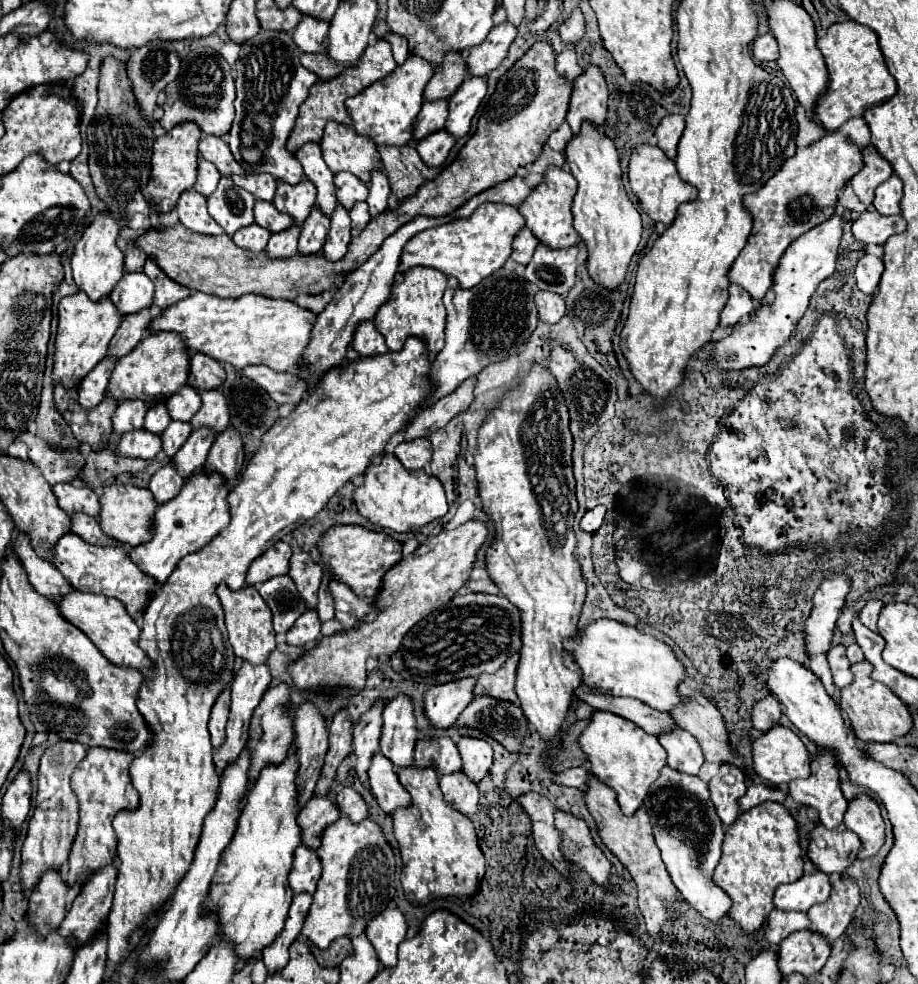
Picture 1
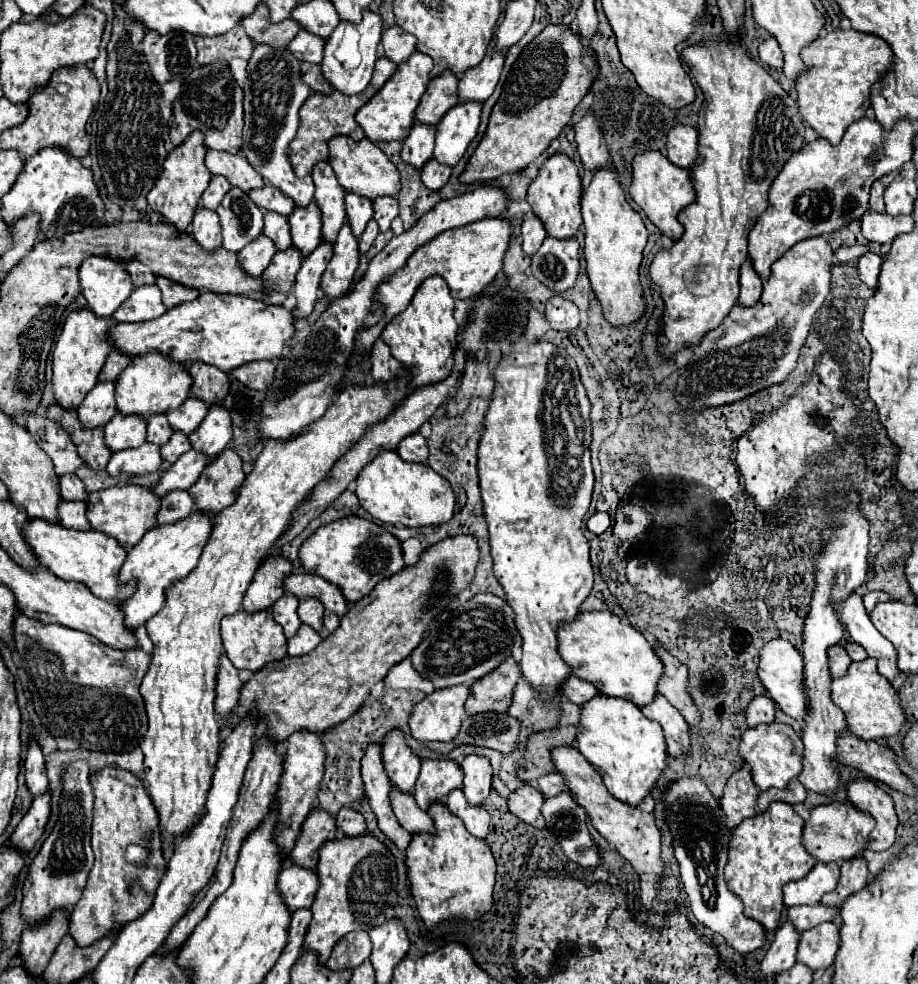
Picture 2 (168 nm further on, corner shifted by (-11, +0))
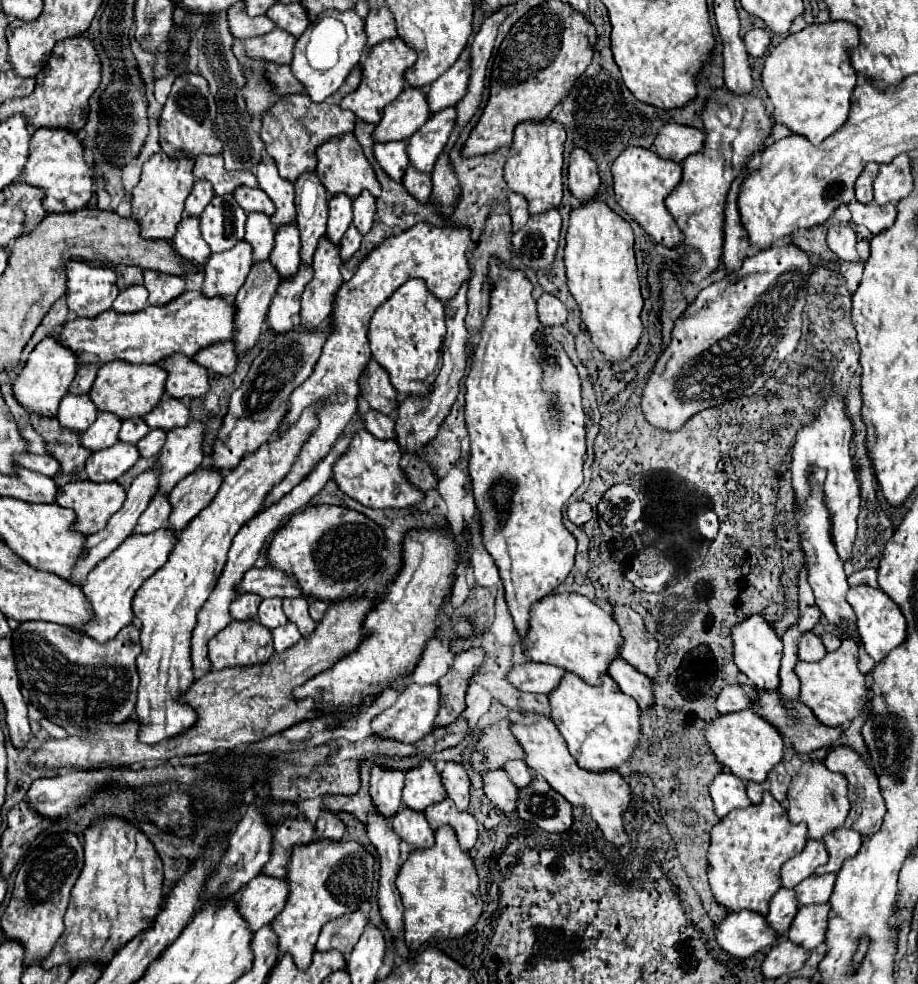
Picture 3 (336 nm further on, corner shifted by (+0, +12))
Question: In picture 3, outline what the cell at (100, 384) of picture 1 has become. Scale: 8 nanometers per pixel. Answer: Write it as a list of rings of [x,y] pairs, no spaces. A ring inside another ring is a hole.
[[[88,392],[86,394],[68,394],[64,396],[64,402],[60,402],[58,408],[58,422],[64,428],[72,428],[72,430],[80,430],[84,432],[94,420],[96,420],[98,408],[94,406],[94,402],[90,400]]]

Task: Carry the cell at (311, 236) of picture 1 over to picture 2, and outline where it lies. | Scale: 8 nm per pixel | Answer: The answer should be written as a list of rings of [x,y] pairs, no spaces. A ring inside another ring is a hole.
[[[321,242],[313,254],[309,254],[303,264],[301,270],[297,274],[295,286],[293,286],[293,294],[295,294],[295,310],[293,316],[295,320],[307,318],[313,312],[313,306],[317,302],[317,288],[319,288],[319,280],[323,276],[323,270],[327,266],[327,262],[331,260],[331,250],[333,244],[329,242]]]

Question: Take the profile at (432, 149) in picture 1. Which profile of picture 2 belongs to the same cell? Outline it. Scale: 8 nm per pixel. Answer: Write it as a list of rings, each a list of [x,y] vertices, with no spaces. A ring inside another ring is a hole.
[[[429,160],[429,162],[423,166],[423,170],[421,170],[421,180],[423,180],[423,184],[425,184],[429,190],[433,190],[433,192],[441,190],[441,188],[447,184],[449,176],[451,176],[451,168],[439,164],[437,160]]]

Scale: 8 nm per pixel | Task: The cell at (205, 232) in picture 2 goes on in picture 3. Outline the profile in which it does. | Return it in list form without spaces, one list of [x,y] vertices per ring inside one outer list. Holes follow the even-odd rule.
[[[186,216],[178,224],[178,230],[176,230],[176,236],[172,238],[172,242],[174,242],[176,254],[180,254],[182,258],[190,260],[198,268],[202,268],[206,264],[210,250],[200,234],[200,220],[198,218]]]

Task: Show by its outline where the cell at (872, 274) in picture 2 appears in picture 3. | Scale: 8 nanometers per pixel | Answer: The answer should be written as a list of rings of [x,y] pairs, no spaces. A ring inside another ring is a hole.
[[[832,224],[828,228],[828,246],[830,250],[844,262],[856,262],[860,260],[860,254],[856,250],[856,232],[846,224]]]

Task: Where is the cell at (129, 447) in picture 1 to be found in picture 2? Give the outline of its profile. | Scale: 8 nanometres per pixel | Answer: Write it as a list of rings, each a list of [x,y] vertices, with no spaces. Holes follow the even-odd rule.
[[[145,442],[137,450],[115,452],[105,470],[109,476],[121,476],[121,474],[143,476],[143,474],[157,472],[161,462],[163,460],[159,456],[159,446],[151,446],[149,442]]]

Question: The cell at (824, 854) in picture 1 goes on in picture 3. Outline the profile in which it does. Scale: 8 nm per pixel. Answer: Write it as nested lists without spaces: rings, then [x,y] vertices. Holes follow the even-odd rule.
[[[820,760],[806,762],[800,768],[800,772],[792,778],[792,784],[788,788],[788,818],[792,824],[806,822],[808,824],[808,836],[812,840],[824,840],[826,834],[844,826],[848,812],[850,812],[848,782],[842,774],[830,772],[824,766],[824,762],[820,762]]]

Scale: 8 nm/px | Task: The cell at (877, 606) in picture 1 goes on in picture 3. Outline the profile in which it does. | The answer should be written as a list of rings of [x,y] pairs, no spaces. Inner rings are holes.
[[[864,568],[860,572],[854,572],[852,576],[848,576],[848,582],[850,586],[860,586],[860,584],[866,584],[866,586],[878,586],[878,572],[874,568]]]

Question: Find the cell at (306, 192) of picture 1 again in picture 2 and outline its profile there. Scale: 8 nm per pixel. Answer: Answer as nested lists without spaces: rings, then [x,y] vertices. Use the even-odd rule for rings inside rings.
[[[311,202],[307,208],[295,208],[295,212],[289,218],[291,224],[291,238],[293,248],[299,248],[303,258],[315,250],[321,242],[321,214],[315,202]]]

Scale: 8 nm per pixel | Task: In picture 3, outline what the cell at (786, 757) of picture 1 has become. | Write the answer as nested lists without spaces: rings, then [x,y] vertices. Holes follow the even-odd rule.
[[[752,710],[720,716],[716,722],[712,722],[712,726],[708,726],[706,740],[708,740],[710,750],[716,756],[716,760],[722,766],[730,768],[732,774],[736,774],[742,780],[762,782],[764,776],[784,756],[784,742],[782,742],[782,734],[778,732],[778,728],[774,724],[770,724],[768,720],[764,720],[762,716],[752,714]]]

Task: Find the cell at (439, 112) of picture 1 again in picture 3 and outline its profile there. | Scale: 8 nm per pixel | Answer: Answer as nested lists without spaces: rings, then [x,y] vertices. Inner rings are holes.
[[[400,140],[400,142],[384,142],[384,144],[378,142],[378,144],[374,144],[374,156],[376,156],[378,164],[396,182],[402,180],[408,164],[410,164],[406,148],[408,148],[406,146],[406,140]]]

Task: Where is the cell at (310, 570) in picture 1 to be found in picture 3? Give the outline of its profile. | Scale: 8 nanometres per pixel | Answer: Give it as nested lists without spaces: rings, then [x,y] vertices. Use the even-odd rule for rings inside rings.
[[[284,598],[284,614],[290,622],[294,622],[302,636],[310,636],[316,628],[316,622],[308,614],[306,598]]]

